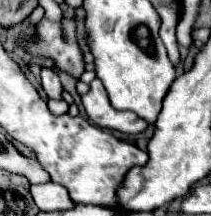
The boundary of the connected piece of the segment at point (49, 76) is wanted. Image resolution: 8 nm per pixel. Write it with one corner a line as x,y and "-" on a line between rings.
42,67
42,71
40,71
40,77
42,77
42,87
44,87
46,95
48,95
48,97
52,97
52,99
60,99
62,85
60,85
58,73
56,73
54,69

